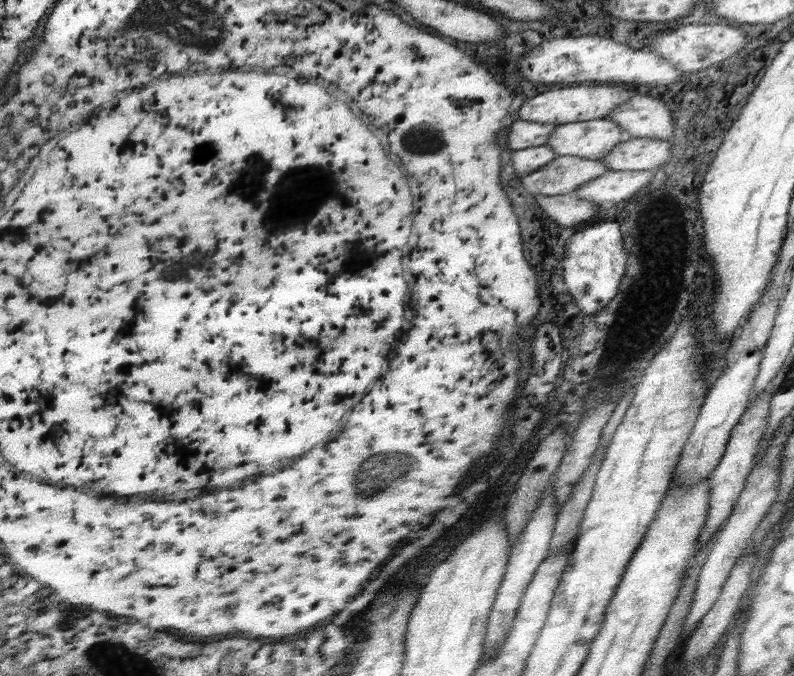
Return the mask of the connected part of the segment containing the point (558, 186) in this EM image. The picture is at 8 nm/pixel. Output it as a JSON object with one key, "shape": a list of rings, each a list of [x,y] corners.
{"shape":[[[577,156],[556,157],[538,170],[522,176],[521,183],[530,194],[568,195],[606,171],[610,171],[608,165],[600,160]]]}

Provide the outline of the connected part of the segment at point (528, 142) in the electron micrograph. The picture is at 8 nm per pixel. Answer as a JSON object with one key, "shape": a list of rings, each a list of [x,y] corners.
{"shape":[[[513,120],[509,134],[506,135],[506,146],[513,151],[542,146],[555,126],[556,124],[540,124],[529,120]]]}

